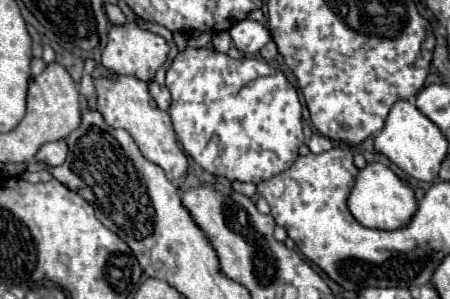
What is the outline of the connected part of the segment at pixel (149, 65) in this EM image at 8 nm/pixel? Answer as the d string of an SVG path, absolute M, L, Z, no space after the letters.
M127 20L125 24L117 26L113 24L111 30L109 30L109 42L101 54L101 64L115 72L115 74L125 74L125 76L135 76L143 82L151 82L155 72L163 66L163 62L167 60L167 52L169 52L169 46L167 42L149 32L149 30L143 30L135 20Z

